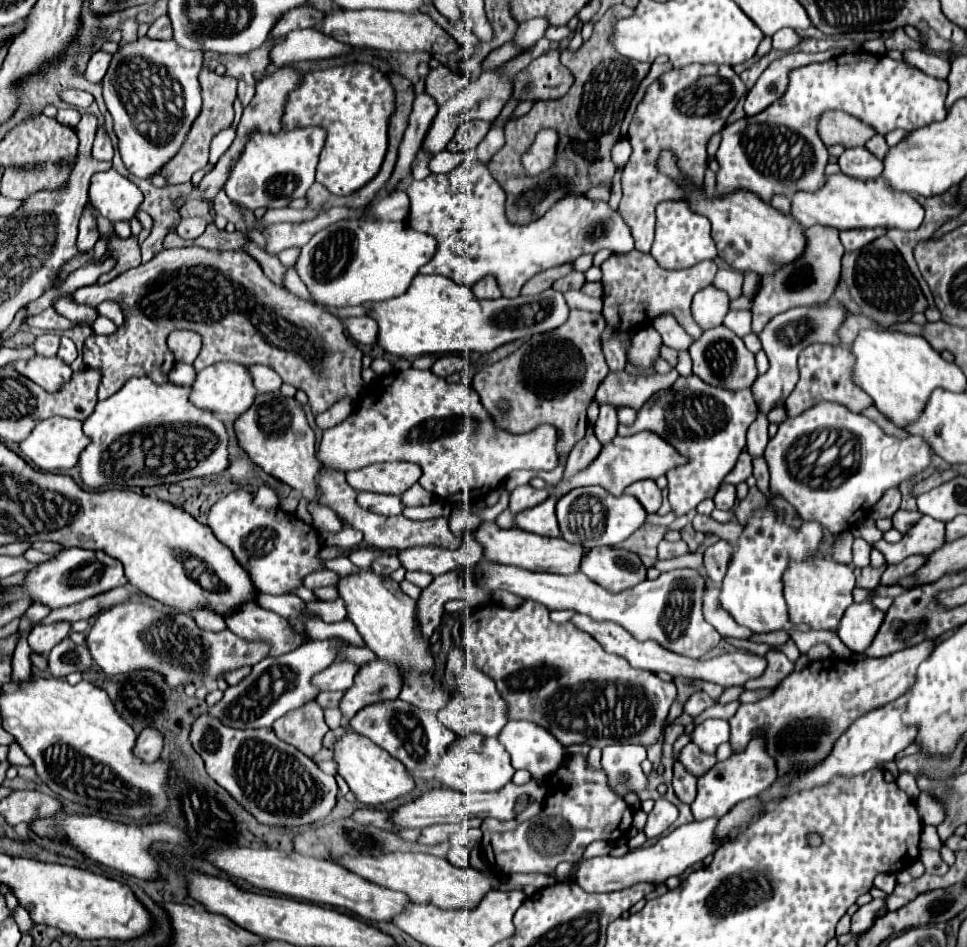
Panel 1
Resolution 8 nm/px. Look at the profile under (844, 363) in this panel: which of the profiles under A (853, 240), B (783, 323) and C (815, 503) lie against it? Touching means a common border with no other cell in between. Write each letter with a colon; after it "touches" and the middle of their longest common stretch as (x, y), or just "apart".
A: apart
B: touches (798, 367)
C: touches (827, 401)

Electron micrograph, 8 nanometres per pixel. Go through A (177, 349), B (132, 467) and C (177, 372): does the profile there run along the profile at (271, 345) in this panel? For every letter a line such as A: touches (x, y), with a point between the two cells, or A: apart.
A: touches (178, 329)
B: touches (135, 377)
C: touches (169, 371)

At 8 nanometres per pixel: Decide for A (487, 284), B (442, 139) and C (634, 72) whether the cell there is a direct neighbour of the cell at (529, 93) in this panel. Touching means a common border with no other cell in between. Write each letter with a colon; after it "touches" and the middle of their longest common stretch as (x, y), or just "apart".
A: apart
B: touches (512, 87)
C: touches (568, 89)

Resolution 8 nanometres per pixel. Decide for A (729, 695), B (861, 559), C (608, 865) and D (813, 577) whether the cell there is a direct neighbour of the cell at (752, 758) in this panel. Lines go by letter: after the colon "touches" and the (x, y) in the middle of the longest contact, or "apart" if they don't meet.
A: apart
B: apart
C: touches (707, 818)
D: apart

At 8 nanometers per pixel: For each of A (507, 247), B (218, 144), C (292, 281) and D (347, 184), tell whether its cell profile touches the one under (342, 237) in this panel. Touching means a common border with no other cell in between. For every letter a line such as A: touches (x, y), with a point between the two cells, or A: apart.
A: touches (425, 233)
B: apart
C: touches (304, 283)
D: apart

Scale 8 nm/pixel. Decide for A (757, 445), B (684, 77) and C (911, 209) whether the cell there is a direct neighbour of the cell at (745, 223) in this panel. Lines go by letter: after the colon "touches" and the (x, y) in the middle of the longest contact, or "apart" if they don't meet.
A: apart
B: touches (694, 189)
C: touches (797, 221)

